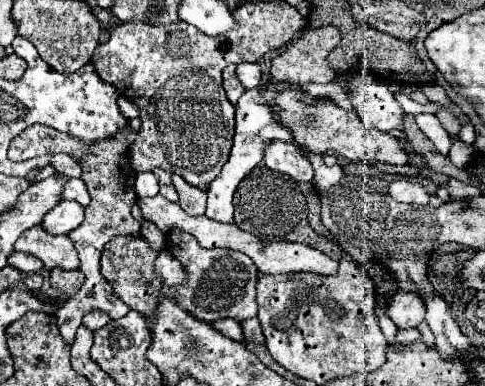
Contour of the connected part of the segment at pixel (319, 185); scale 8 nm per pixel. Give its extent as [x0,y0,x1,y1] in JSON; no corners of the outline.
[299,145,343,193]

